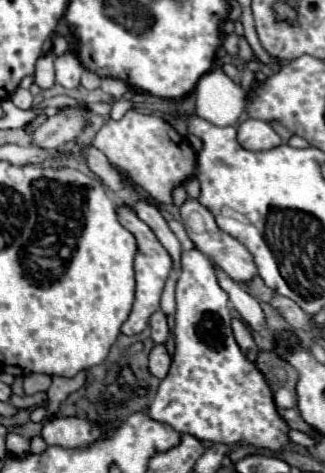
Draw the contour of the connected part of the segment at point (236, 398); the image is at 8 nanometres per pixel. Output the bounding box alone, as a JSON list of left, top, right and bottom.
[147,249,287,449]

